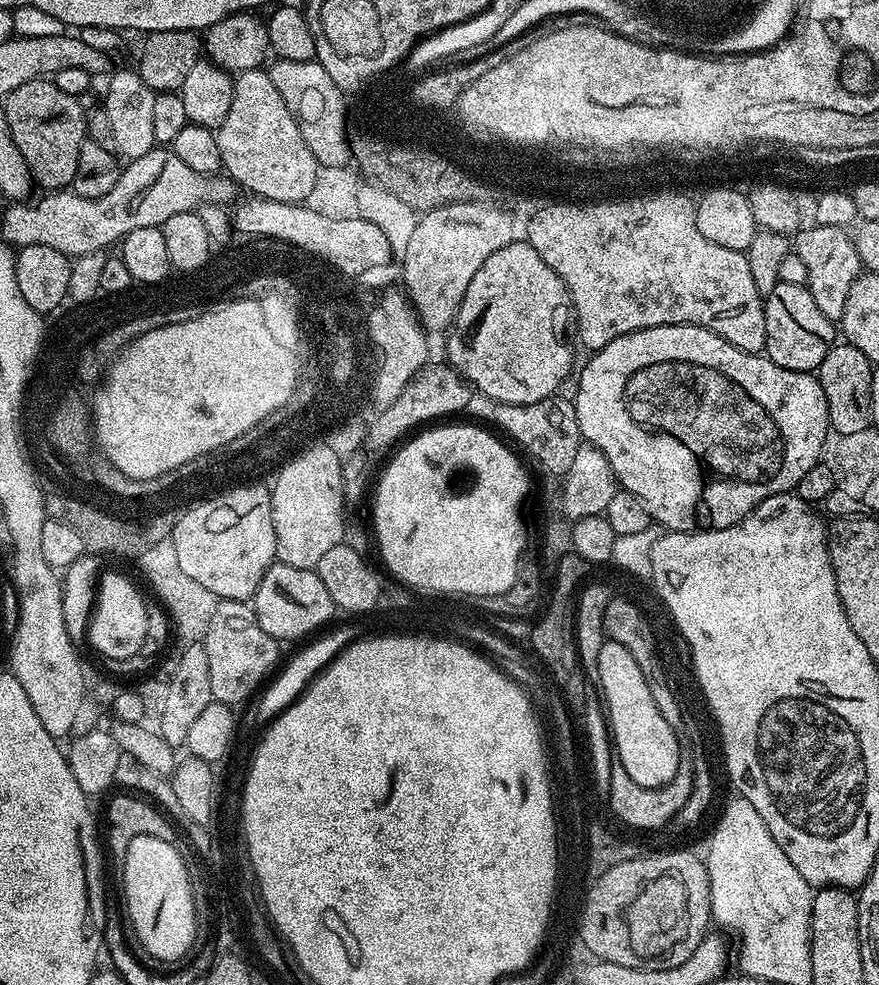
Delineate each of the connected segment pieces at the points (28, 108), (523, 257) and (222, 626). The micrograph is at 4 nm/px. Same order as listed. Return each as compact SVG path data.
M48 78L30 80L2 100L10 138L14 138L14 146L22 150L33 181L44 190L67 189L74 178L74 170L78 170L78 150L82 150L88 131L86 109L80 103L77 97L58 90Z
M516 238L502 246L470 278L466 294L456 311L456 318L447 333L447 363L471 385L477 393L489 396L496 404L522 406L530 402L542 402L547 396L555 396L561 390L564 379L572 372L572 348L568 345L568 328L573 327L572 299L558 274L542 262L542 254L528 244L527 239Z
M217 599L202 643L210 669L213 701L231 706L238 706L256 687L259 689L269 679L268 671L277 667L276 659L281 648L273 636L262 630L251 603L243 600Z

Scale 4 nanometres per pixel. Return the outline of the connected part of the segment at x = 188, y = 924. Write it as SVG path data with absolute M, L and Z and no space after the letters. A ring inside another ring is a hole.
M139 836L126 850L124 869L124 900L128 903L127 919L131 920L142 946L154 958L181 961L197 943L195 906L184 884L187 870L178 850L162 838Z

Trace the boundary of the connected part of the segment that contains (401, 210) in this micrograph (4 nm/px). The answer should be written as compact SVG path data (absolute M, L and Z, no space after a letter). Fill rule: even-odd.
M317 165L314 188L308 195L306 206L322 217L335 219L362 218L374 222L390 241L393 255L403 256L417 226L418 214L408 203L393 192L361 175L349 176L350 168Z

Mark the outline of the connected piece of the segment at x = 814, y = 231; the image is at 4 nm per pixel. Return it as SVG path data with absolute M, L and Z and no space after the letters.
M813 223L811 227L801 227L800 231L795 233L794 251L802 260L802 266L806 266L808 279L806 286L818 310L822 310L822 314L826 314L828 320L838 322L842 318L842 310L850 294L850 286L862 275L860 255L856 249L855 239L845 229L822 226L818 223Z

